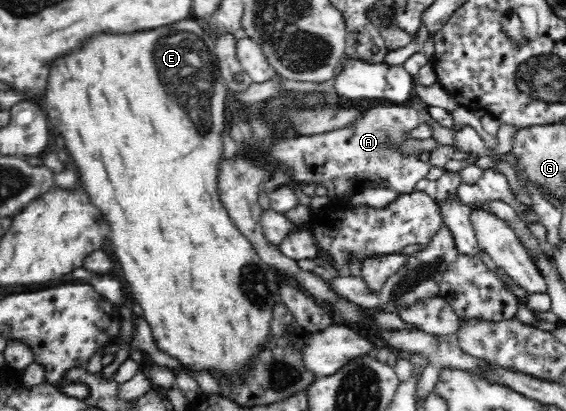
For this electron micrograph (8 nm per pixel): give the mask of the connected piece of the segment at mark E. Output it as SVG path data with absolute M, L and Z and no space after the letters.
M185 19L172 25L164 25L152 31L140 31L128 34L128 39L102 37L92 39L96 43L80 47L82 53L68 55L64 63L56 63L56 71L52 71L49 80L47 95L39 102L46 113L50 126L60 133L64 140L65 149L70 153L76 169L78 169L78 183L88 196L90 204L100 212L101 219L107 223L109 235L114 245L114 254L124 271L124 281L130 287L133 299L143 309L144 320L149 323L157 347L164 353L178 359L188 369L196 371L222 370L236 380L237 371L242 364L251 358L252 354L261 351L266 343L265 335L269 332L272 317L272 308L281 301L277 292L277 281L282 276L278 268L264 263L256 248L250 243L221 201L220 194L220 163L224 157L224 133L229 133L226 120L226 94L228 89L224 79L220 76L214 53L216 38L204 28L197 19Z

